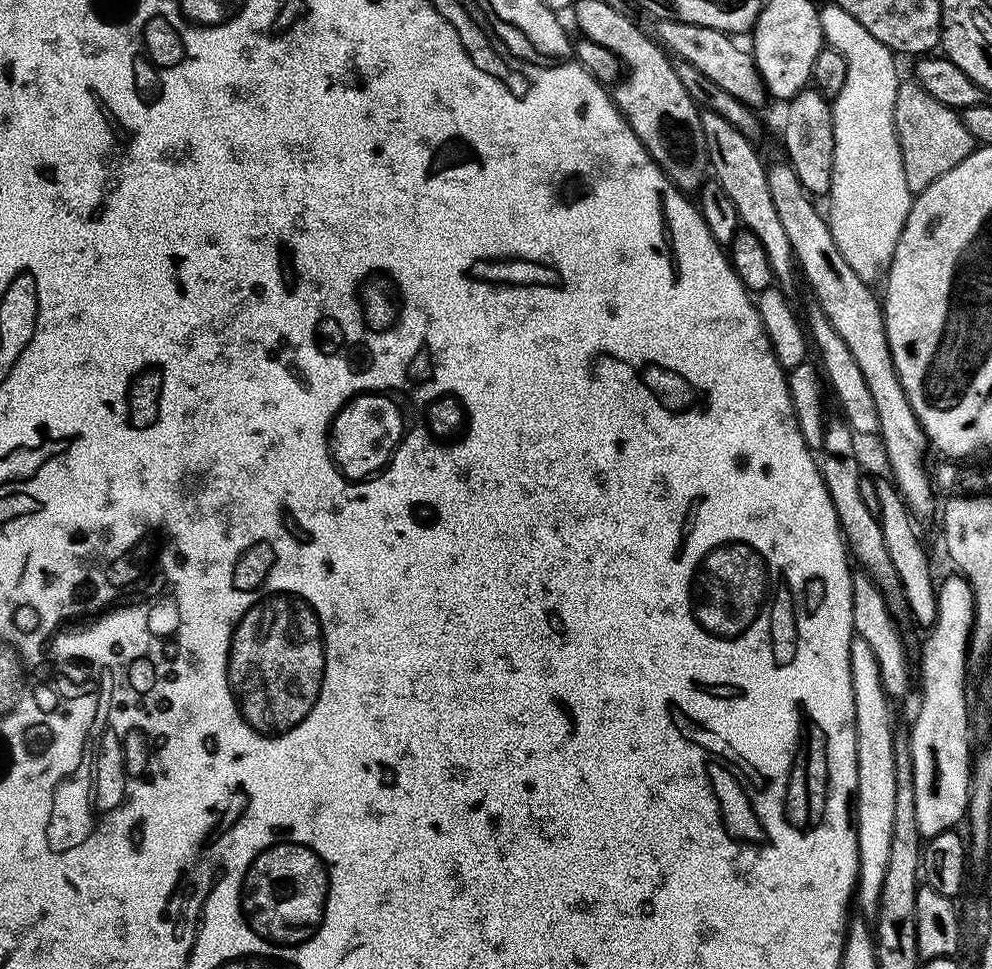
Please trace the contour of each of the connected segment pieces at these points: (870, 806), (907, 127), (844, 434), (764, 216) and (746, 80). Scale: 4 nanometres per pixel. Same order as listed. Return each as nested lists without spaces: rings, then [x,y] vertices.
[[[853,639],[850,646],[850,670],[854,686],[854,714],[856,715],[856,753],[858,754],[858,782],[854,797],[854,823],[858,838],[858,858],[860,859],[860,878],[856,885],[855,895],[860,900],[860,908],[865,917],[875,917],[880,908],[882,878],[886,878],[886,862],[890,859],[890,834],[894,834],[894,806],[892,805],[892,779],[894,778],[894,731],[892,720],[888,717],[889,697],[885,696],[880,681],[878,662],[874,650],[866,646],[862,639]]]
[[[901,83],[894,102],[896,141],[900,143],[902,166],[906,170],[906,186],[913,194],[926,190],[930,182],[942,178],[946,170],[954,170],[974,150],[970,130],[966,130],[963,115],[957,109],[938,102],[920,84]]]
[[[843,418],[829,419],[824,426],[824,446],[818,456],[820,473],[826,482],[830,502],[834,502],[834,510],[838,514],[838,522],[840,523],[840,532],[844,536],[851,557],[855,561],[856,559],[861,560],[869,568],[865,569],[879,584],[880,591],[888,599],[888,609],[892,611],[893,616],[900,618],[903,617],[902,614],[905,615],[908,612],[902,582],[899,581],[898,571],[894,570],[894,564],[890,560],[879,515],[871,512],[862,498],[860,456],[856,453],[855,442],[857,443],[852,427],[848,425],[847,420]]]
[[[704,110],[701,111],[702,134],[706,138],[706,150],[710,172],[714,179],[730,194],[734,201],[734,210],[738,210],[741,225],[762,242],[766,250],[766,258],[770,258],[770,270],[775,283],[783,292],[795,293],[796,276],[798,280],[798,265],[796,255],[790,246],[790,238],[786,238],[781,220],[778,219],[778,210],[774,210],[774,202],[770,198],[768,185],[768,169],[765,161],[760,161],[753,141],[743,136],[730,122],[726,122],[718,114]]]
[[[675,18],[656,20],[654,26],[656,26],[655,39],[676,60],[690,62],[690,66],[694,66],[702,74],[706,74],[706,78],[710,78],[710,82],[722,86],[722,90],[734,94],[734,98],[738,98],[746,105],[757,106],[756,104],[766,100],[764,83],[760,73],[756,71],[756,61],[752,59],[751,51],[744,49],[743,52],[732,41],[735,39],[729,33],[710,30],[706,26],[694,26],[690,22],[682,22]]]

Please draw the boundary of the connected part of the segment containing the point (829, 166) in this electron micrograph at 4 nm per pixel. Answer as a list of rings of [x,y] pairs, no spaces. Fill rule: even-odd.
[[[809,86],[787,101],[786,108],[788,113],[784,116],[784,152],[788,155],[785,156],[787,163],[791,164],[794,174],[798,174],[798,182],[802,182],[809,196],[827,197],[832,191],[832,171],[834,170],[834,122],[830,100],[815,87]]]

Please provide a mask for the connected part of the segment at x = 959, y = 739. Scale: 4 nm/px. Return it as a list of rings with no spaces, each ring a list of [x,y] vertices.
[[[951,574],[939,581],[936,589],[937,616],[927,629],[928,637],[920,648],[920,668],[918,664],[918,688],[920,684],[920,709],[916,712],[916,721],[912,724],[908,745],[912,751],[914,770],[914,815],[918,818],[918,830],[921,837],[951,832],[956,823],[968,815],[968,784],[972,781],[974,767],[974,748],[972,752],[972,732],[968,729],[968,643],[974,622],[974,594],[959,574]]]

